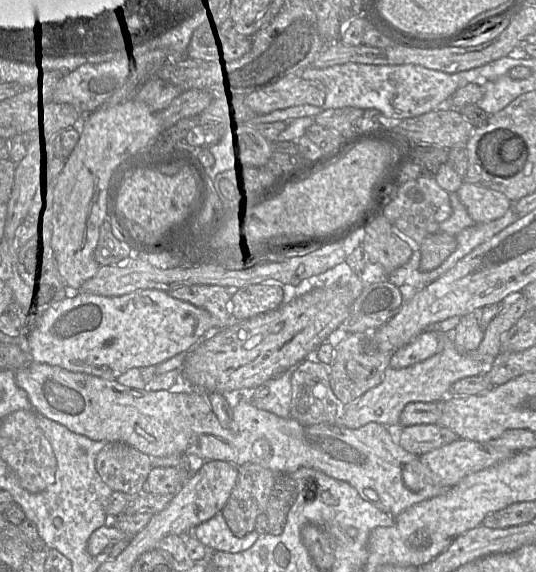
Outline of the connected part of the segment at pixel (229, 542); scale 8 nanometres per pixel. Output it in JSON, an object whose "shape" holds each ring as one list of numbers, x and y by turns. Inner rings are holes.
{"shape":[[219,512,209,520,199,524,196,528,194,528,193,535,189,537,193,536,196,537,201,543,203,543,209,550,239,553,252,547,259,538,260,534,258,534,257,531,254,530,244,537,237,537,231,531,224,516,221,514,221,512]]}

